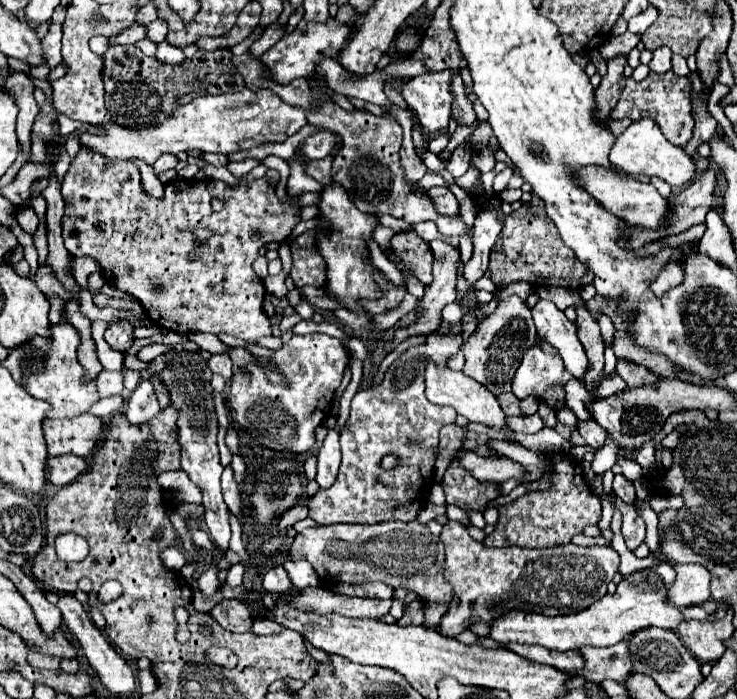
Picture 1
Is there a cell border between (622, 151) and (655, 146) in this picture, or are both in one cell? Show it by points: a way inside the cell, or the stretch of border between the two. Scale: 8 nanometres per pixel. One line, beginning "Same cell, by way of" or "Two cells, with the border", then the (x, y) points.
Same cell, by way of (642, 147)

